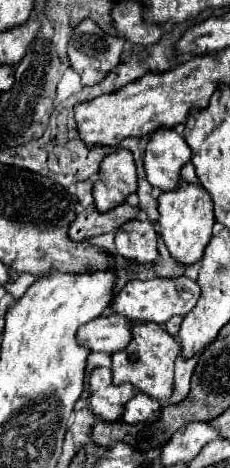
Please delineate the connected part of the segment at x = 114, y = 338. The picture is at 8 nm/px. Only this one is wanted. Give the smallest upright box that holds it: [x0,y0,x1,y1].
[78,315,132,355]

